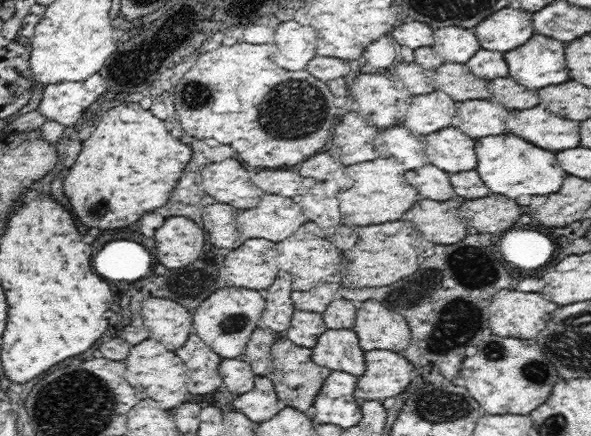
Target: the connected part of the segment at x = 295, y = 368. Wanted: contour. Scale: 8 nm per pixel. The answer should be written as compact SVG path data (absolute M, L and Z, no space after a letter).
M288 338L275 341L271 347L274 370L267 375L272 380L278 399L282 406L292 407L306 413L315 403L322 387L324 387L331 370L318 365L312 359L312 350L294 345Z

